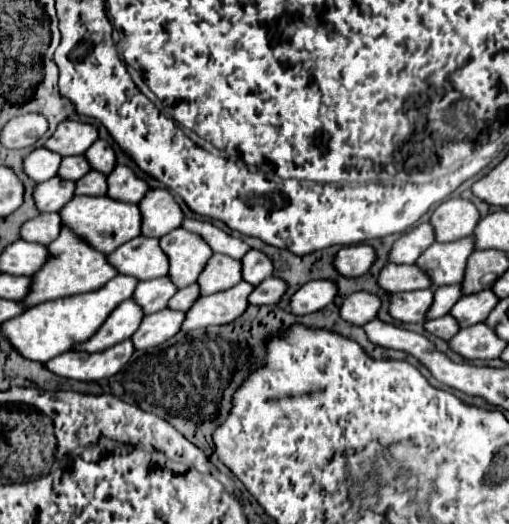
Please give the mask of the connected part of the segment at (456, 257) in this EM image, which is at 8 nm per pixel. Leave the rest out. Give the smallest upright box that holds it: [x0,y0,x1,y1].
[417,235,473,287]

